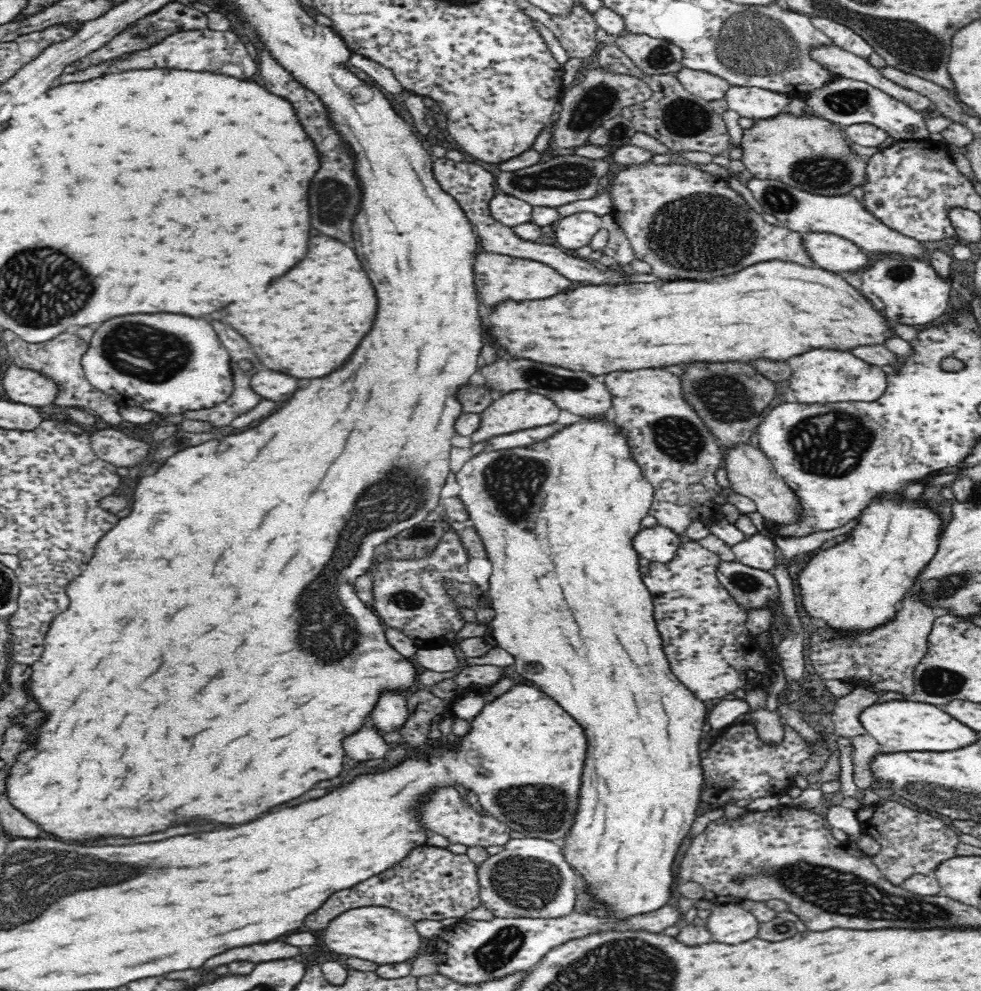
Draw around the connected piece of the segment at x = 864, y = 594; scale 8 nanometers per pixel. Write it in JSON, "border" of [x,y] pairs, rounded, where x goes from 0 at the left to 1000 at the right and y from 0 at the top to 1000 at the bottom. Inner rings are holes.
{"border":[[[922,491],[916,495],[893,497],[878,513],[871,535],[862,538],[862,545],[830,560],[814,578],[813,588],[818,609],[824,622],[840,626],[842,632],[872,639],[887,636],[909,626],[925,597],[932,591],[936,578],[955,558],[962,523],[944,503],[922,503]]]}

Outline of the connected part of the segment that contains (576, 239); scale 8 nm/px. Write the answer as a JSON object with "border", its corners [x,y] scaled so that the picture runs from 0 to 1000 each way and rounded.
{"border":[[[589,214],[572,220],[565,229],[564,245],[575,251],[587,252],[599,248],[604,238],[615,230],[615,223],[606,214]]]}

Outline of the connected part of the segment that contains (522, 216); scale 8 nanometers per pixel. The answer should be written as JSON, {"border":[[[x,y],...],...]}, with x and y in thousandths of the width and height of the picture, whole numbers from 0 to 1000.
{"border":[[[508,194],[498,210],[505,222],[524,230],[542,224],[545,208],[524,197]]]}

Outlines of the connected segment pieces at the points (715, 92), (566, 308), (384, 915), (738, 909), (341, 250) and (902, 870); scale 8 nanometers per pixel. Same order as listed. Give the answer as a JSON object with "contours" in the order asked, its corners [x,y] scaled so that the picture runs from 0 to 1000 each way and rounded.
{"contours":[[[[699,67],[689,74],[689,78],[701,93],[722,103],[738,101],[742,91],[746,89],[741,81],[733,77],[712,71],[703,71]]],[[[788,263],[785,265],[771,266],[769,269],[759,271],[744,279],[734,279],[728,283],[687,283],[669,285],[652,285],[644,287],[632,287],[631,289],[620,288],[593,288],[582,294],[563,299],[559,303],[512,303],[508,305],[493,321],[491,327],[497,333],[497,339],[504,341],[504,347],[514,351],[522,361],[534,361],[559,369],[569,369],[585,375],[599,375],[606,379],[620,377],[626,374],[650,373],[650,371],[673,371],[673,369],[685,369],[699,363],[767,363],[767,361],[785,361],[785,363],[803,363],[809,357],[824,355],[826,351],[850,351],[864,353],[877,347],[900,347],[903,341],[911,338],[906,330],[907,324],[899,319],[888,307],[883,307],[879,296],[866,289],[854,275],[843,274],[836,270],[823,270],[809,265],[797,265]]],[[[373,914],[351,920],[328,942],[336,959],[353,965],[363,965],[381,973],[408,973],[418,971],[428,961],[431,946],[424,938],[422,929],[409,920],[389,914]]],[[[751,910],[731,911],[720,927],[720,935],[730,951],[738,953],[756,953],[767,947],[773,947],[775,929]]],[[[324,238],[316,242],[314,258],[296,272],[292,279],[277,285],[277,289],[257,305],[239,305],[226,311],[220,319],[236,327],[257,349],[265,365],[281,375],[296,377],[302,381],[330,381],[340,373],[347,373],[363,351],[369,347],[371,339],[379,333],[385,317],[385,299],[377,285],[377,279],[369,270],[361,252],[334,238]]],[[[909,807],[881,813],[873,821],[878,838],[897,852],[897,860],[888,865],[889,869],[911,894],[918,894],[932,882],[952,881],[960,870],[977,864],[975,856],[980,849],[976,841],[964,829],[947,821]]]]}

